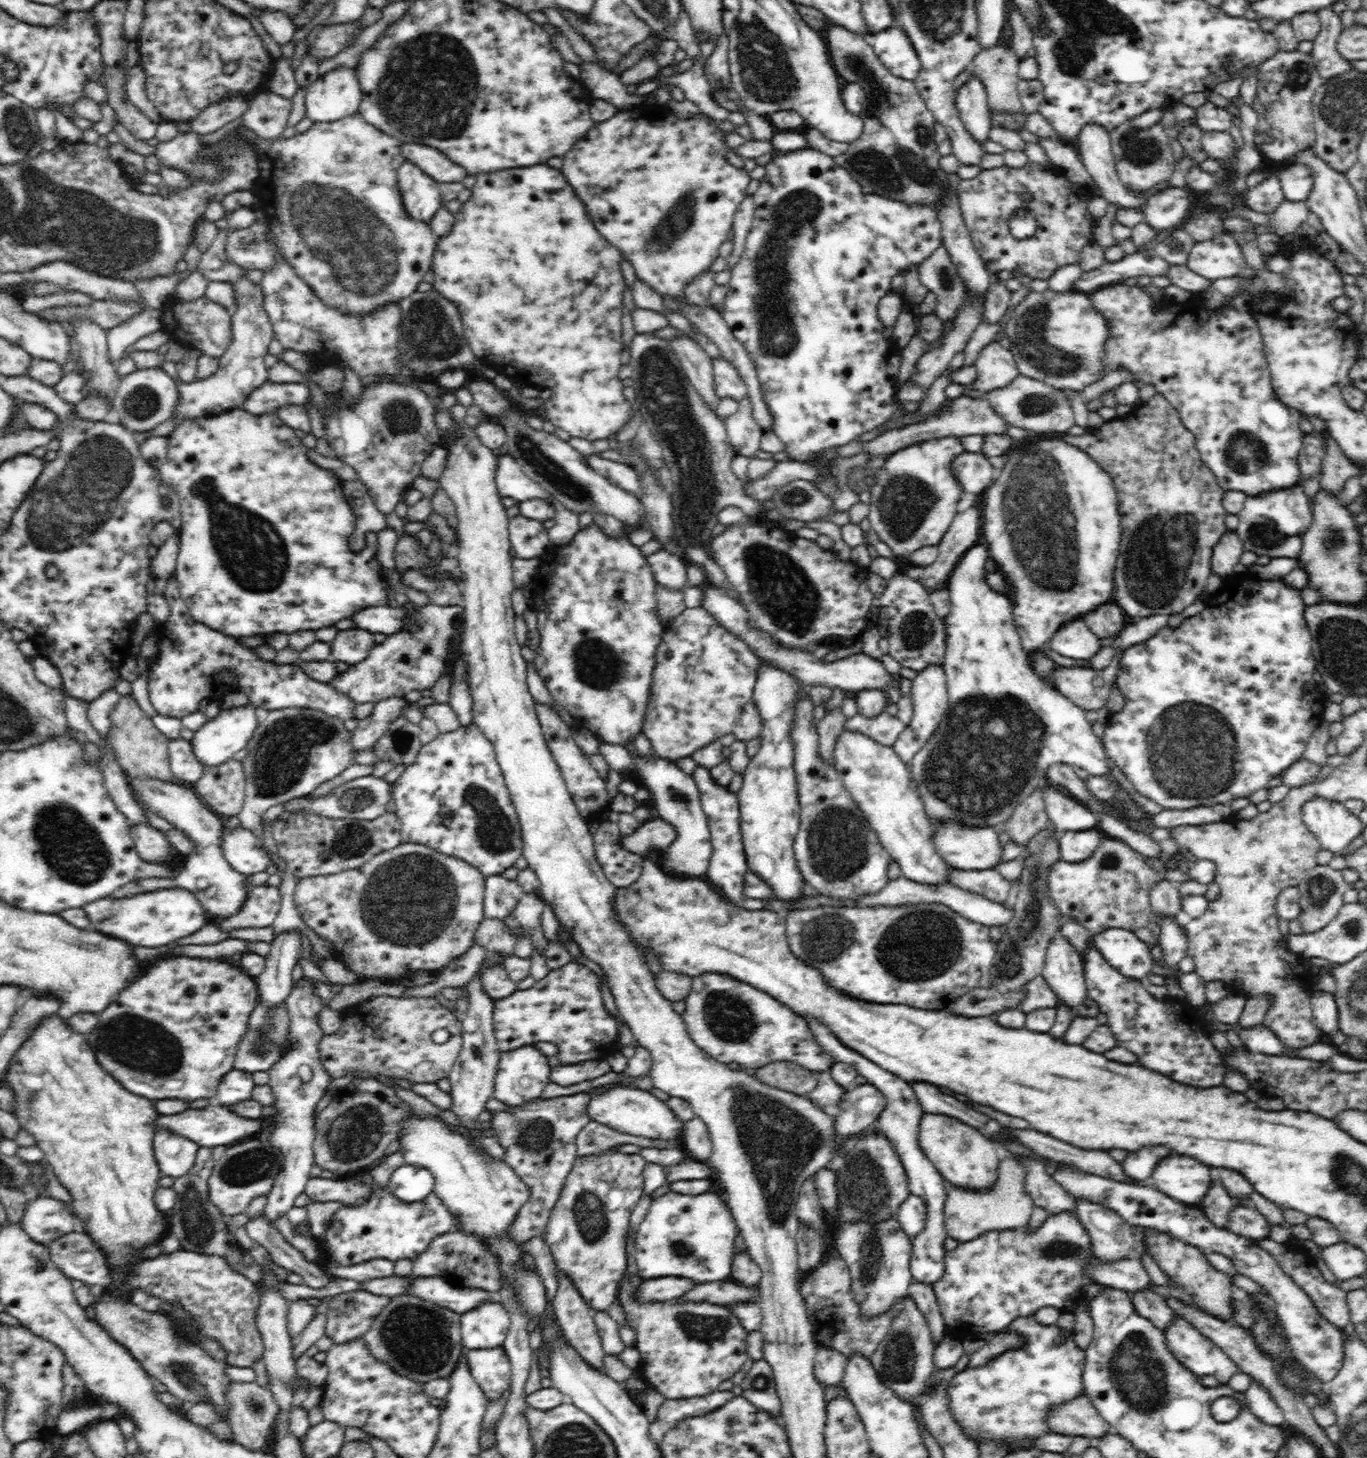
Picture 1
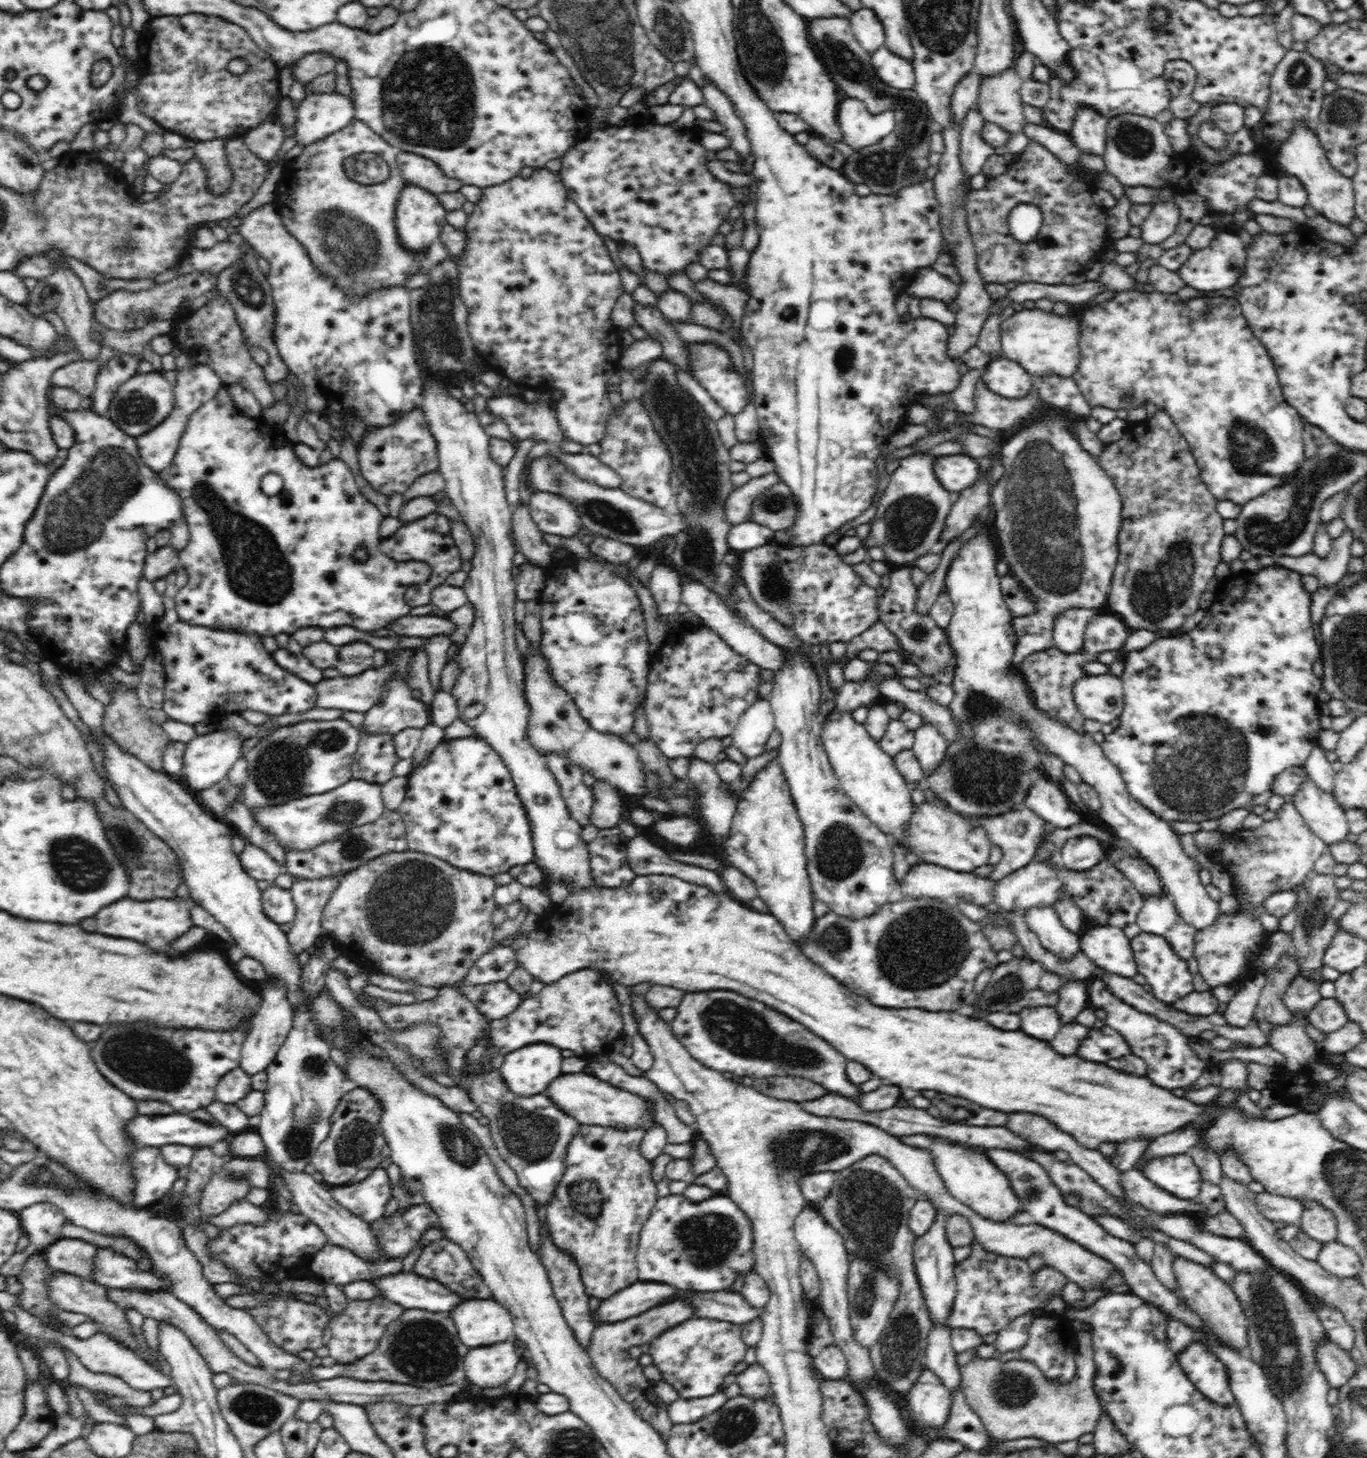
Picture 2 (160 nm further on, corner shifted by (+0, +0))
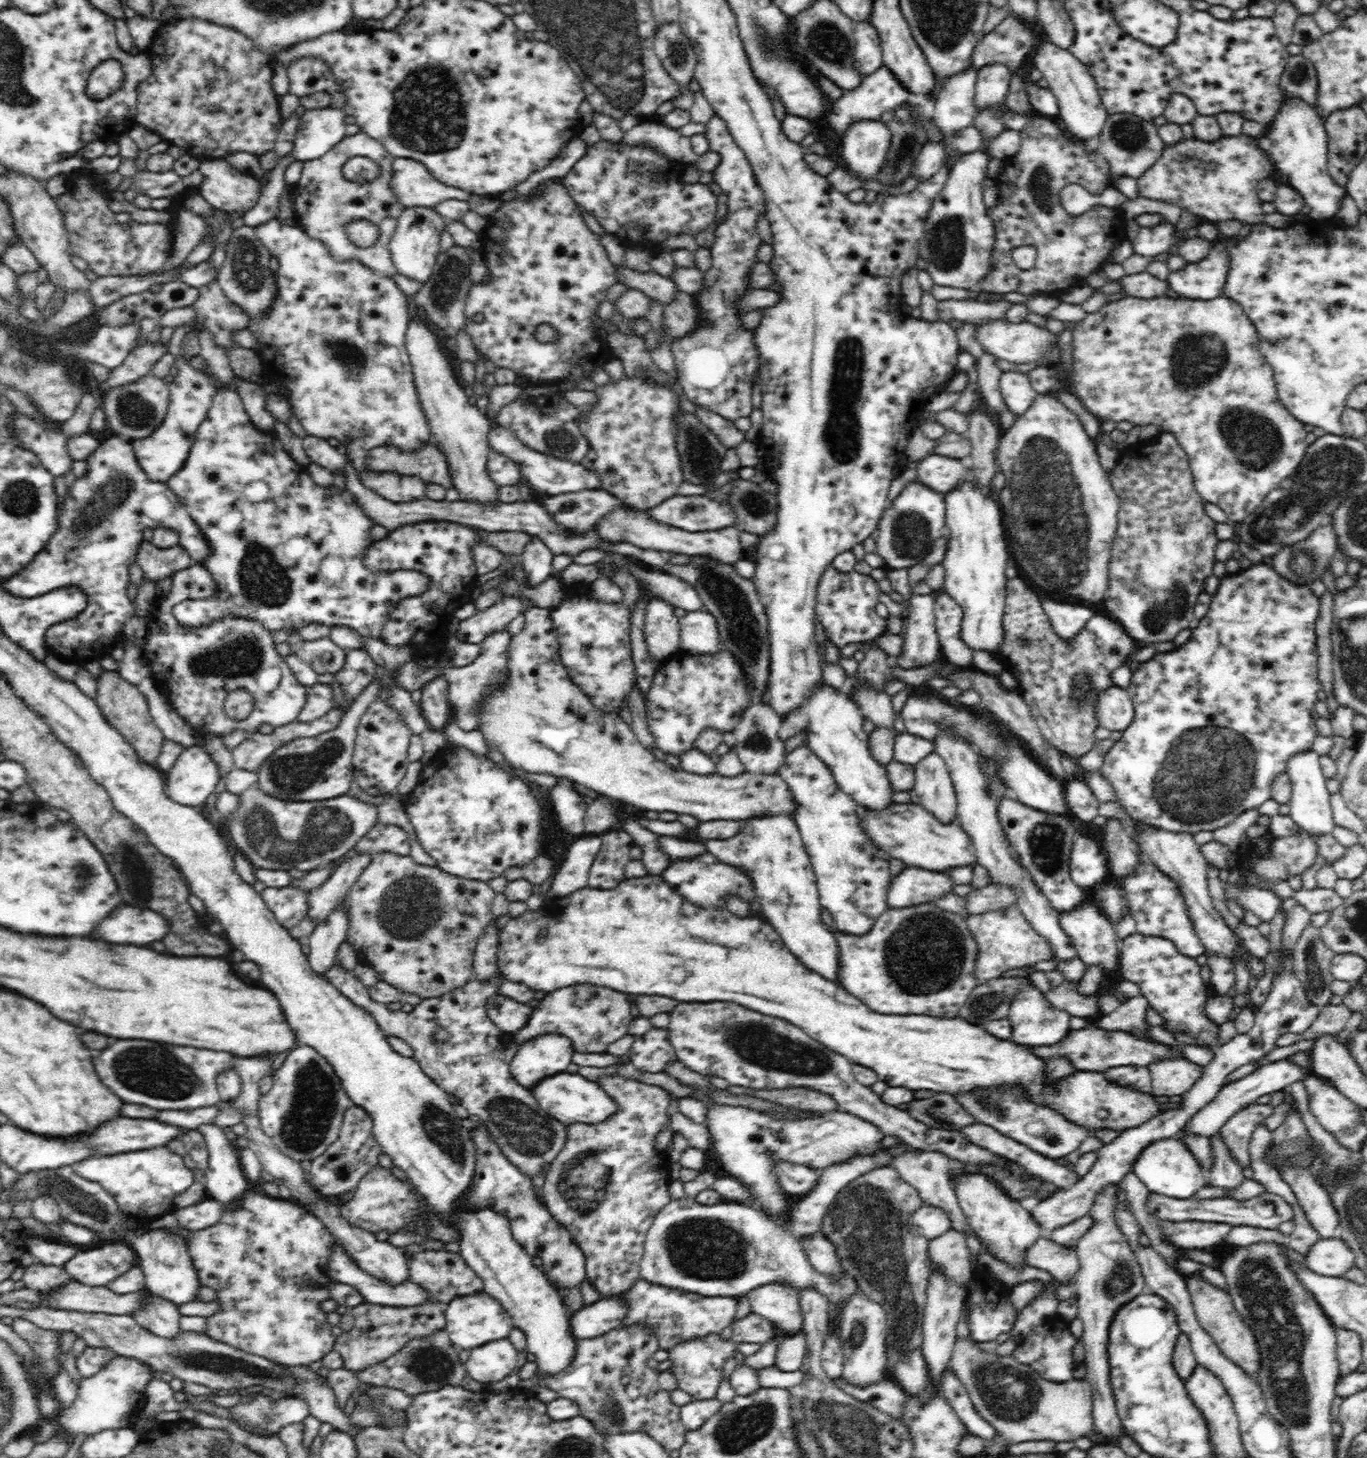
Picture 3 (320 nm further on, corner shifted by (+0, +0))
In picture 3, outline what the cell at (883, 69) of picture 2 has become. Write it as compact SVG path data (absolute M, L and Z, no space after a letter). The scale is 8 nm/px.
M882 65L876 72L866 76L860 86L854 90L844 90L843 95L830 104L830 109L823 119L838 139L842 139L845 133L858 121L880 121L892 114L896 107L910 102L909 90L894 76L894 73Z

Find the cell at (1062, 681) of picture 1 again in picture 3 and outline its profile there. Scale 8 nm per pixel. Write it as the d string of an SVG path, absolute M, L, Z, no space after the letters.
M1114 685L1096 696L1098 724L1110 731L1125 732L1134 720L1134 705L1126 689Z

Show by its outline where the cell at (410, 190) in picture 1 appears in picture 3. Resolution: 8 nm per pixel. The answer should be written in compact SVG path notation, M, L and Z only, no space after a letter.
M403 208L398 216L396 232L393 232L389 242L389 252L397 273L406 278L426 282L432 276L440 254L440 234L447 228L447 220L433 208Z

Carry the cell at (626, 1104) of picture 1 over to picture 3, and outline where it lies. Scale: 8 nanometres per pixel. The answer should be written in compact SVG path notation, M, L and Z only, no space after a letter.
M562 1072L562 1074L550 1076L548 1080L540 1081L540 1084L528 1090L532 1092L532 1097L536 1099L538 1107L542 1108L544 1113L548 1113L550 1117L556 1118L566 1126L576 1123L600 1124L614 1117L618 1112L616 1100L608 1096L608 1093L604 1092L604 1089L596 1082L578 1076L578 1074Z

